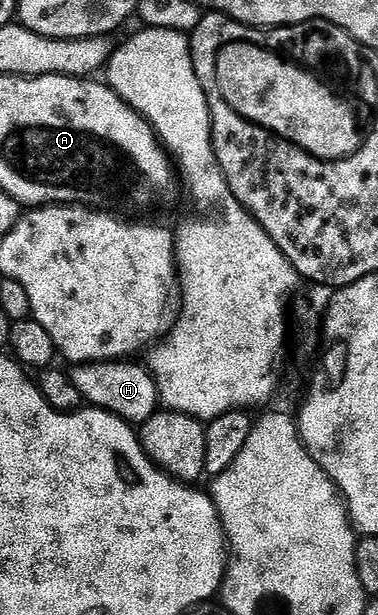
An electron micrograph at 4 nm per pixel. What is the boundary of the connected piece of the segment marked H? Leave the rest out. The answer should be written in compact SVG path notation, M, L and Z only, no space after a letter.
M123 359L76 365L71 375L75 386L79 386L82 401L86 405L102 408L104 412L109 412L134 426L147 423L159 410L163 392L159 387L159 381L153 377L153 373L144 363L133 363L137 362Z

